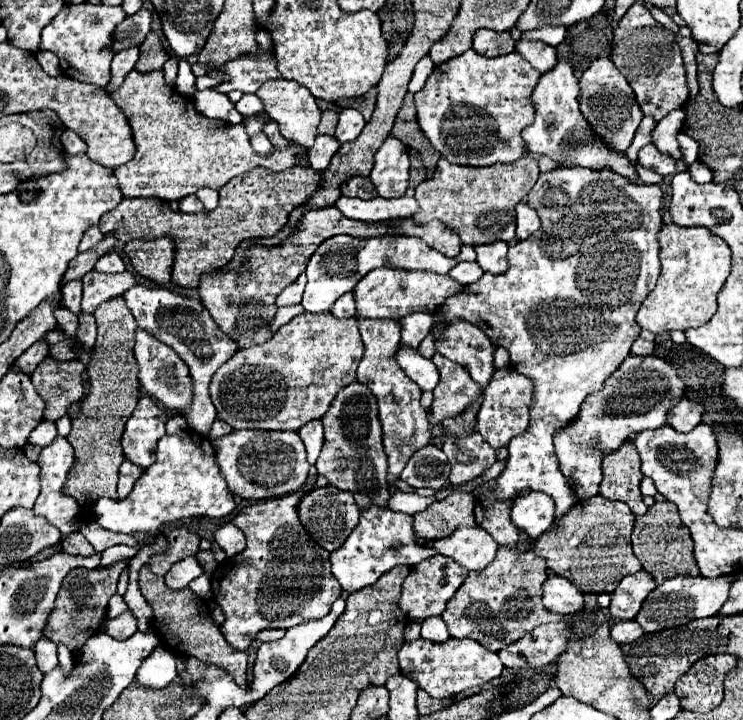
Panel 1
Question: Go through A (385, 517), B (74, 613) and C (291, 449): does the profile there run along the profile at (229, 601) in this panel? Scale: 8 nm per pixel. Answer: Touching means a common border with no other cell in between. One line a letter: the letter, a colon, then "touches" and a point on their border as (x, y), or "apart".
A: touches (333, 574)
B: apart
C: touches (272, 497)

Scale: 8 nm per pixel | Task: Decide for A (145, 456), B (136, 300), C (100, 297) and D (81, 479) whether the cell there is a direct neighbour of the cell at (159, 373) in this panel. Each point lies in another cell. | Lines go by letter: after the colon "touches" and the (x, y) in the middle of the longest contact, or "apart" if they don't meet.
A: touches (158, 403)
B: touches (178, 356)
C: apart
D: touches (137, 362)

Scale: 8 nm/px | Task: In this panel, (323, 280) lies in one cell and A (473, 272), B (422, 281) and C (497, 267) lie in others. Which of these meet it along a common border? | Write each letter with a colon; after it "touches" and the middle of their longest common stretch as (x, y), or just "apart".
A: touches (460, 262)
B: touches (399, 268)
C: touches (474, 252)

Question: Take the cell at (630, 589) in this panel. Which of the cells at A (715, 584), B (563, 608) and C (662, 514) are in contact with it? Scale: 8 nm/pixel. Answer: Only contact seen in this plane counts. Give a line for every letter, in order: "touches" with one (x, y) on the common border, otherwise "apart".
A: touches (644, 601)
B: apart
C: touches (650, 576)

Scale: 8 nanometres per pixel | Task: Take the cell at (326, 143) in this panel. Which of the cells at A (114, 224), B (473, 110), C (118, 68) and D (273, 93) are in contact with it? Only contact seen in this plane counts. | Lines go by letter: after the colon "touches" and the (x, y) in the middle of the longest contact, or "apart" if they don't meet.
A: touches (314, 168)
B: apart
C: apart
D: touches (314, 142)

